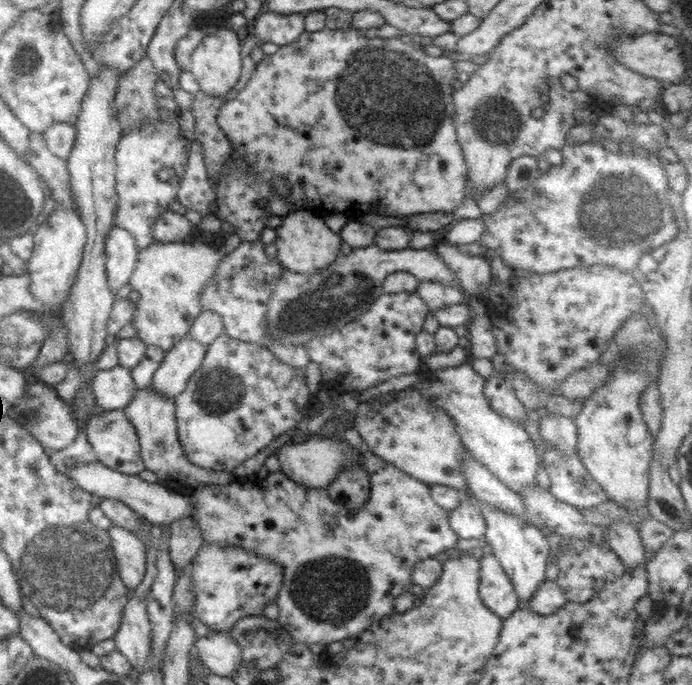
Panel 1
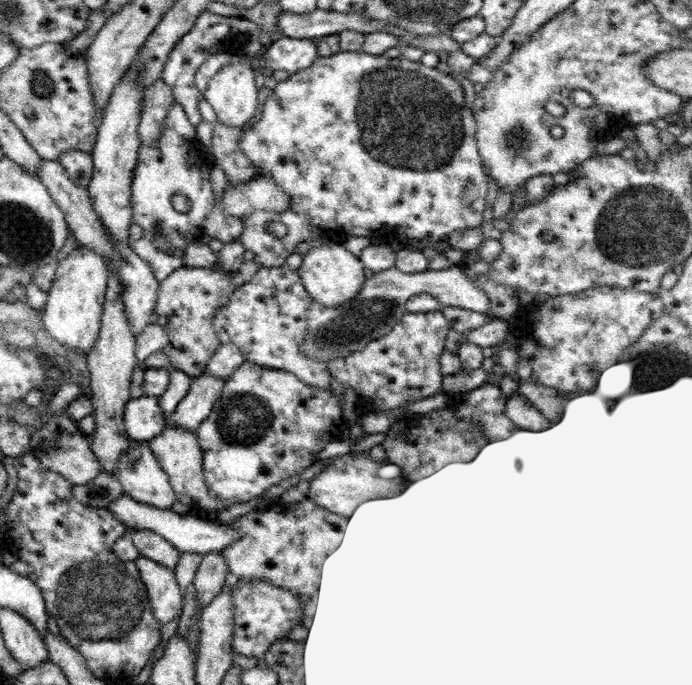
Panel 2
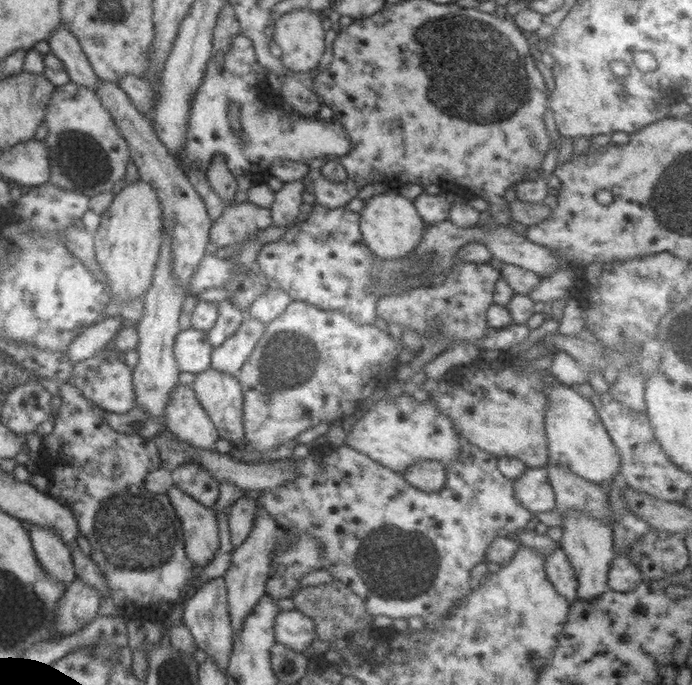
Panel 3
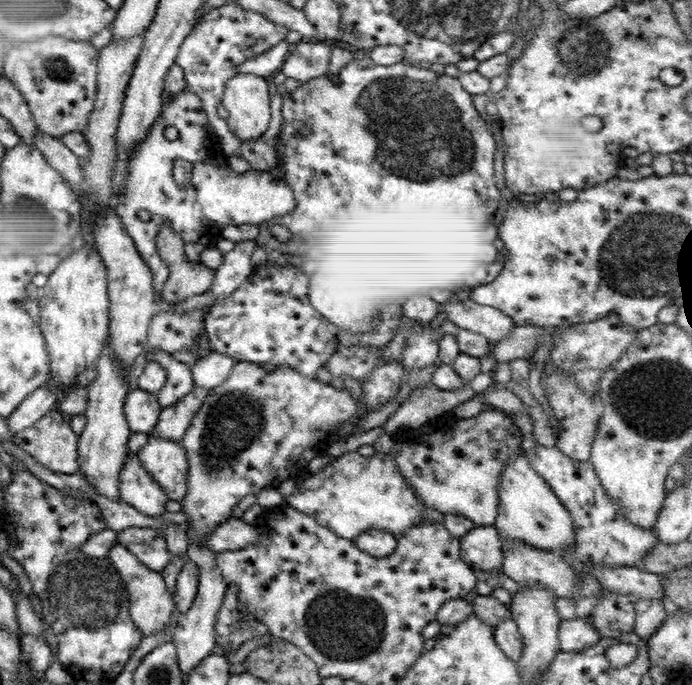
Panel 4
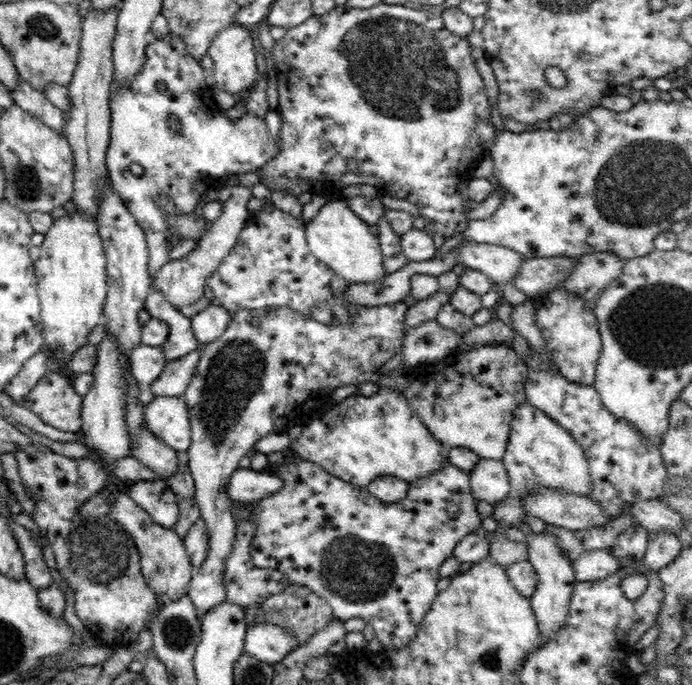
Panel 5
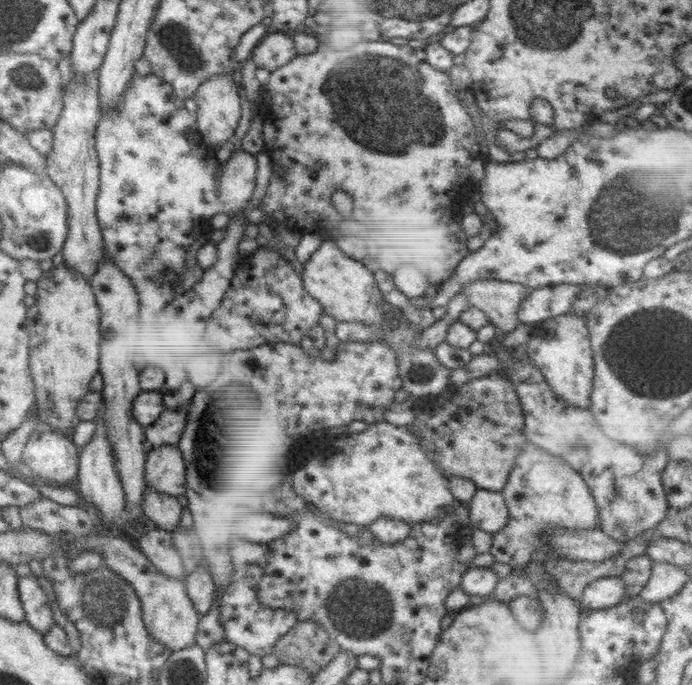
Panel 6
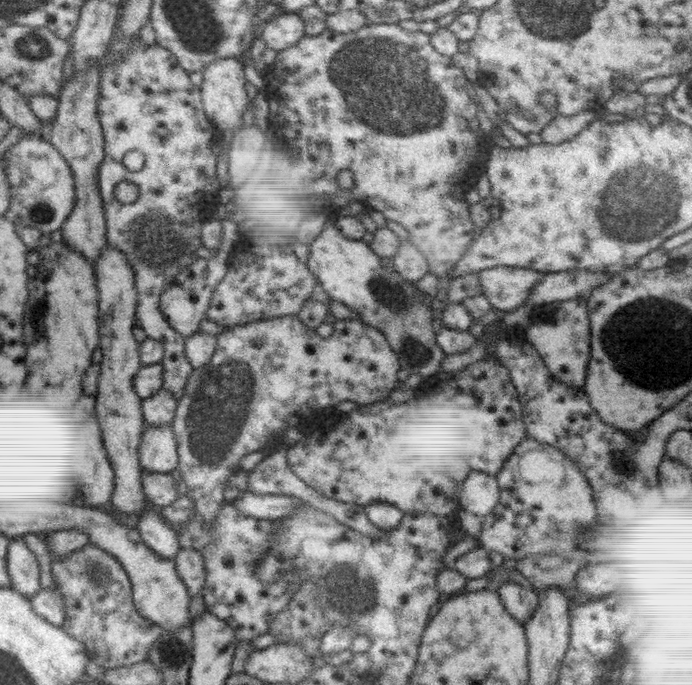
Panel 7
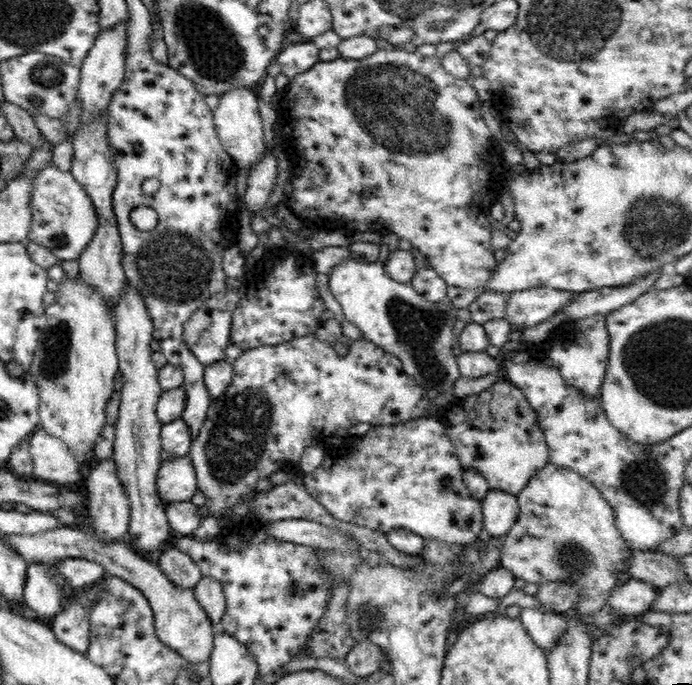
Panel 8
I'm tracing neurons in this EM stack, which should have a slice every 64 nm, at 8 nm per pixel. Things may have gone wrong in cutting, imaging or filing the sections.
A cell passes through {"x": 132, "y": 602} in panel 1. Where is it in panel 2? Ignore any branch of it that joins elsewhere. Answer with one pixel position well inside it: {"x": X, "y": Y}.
{"x": 174, "y": 675}

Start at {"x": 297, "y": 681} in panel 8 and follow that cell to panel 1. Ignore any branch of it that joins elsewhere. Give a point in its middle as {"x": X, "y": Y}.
{"x": 219, "y": 652}

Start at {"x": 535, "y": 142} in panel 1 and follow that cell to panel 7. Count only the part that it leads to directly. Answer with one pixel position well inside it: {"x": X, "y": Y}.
{"x": 595, "y": 22}

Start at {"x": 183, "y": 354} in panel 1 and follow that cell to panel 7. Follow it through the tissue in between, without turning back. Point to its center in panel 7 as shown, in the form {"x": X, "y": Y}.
{"x": 159, "y": 411}

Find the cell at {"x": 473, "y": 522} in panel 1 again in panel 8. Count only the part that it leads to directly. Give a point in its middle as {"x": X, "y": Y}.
{"x": 499, "y": 511}

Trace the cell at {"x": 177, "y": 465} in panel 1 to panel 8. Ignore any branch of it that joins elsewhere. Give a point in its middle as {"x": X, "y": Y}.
{"x": 176, "y": 482}

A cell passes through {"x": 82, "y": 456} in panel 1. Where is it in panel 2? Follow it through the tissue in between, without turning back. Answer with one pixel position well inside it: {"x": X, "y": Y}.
{"x": 104, "y": 488}

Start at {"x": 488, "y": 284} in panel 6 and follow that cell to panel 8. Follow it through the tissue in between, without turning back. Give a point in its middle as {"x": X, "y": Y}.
{"x": 526, "y": 308}

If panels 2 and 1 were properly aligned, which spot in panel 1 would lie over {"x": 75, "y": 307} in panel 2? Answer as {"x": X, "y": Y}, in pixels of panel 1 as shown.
{"x": 52, "y": 275}

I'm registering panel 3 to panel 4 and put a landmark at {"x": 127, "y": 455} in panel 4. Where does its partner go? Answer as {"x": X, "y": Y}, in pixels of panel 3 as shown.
{"x": 179, "y": 394}

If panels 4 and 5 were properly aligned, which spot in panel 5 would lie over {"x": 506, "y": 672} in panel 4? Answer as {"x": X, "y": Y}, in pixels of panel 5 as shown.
{"x": 523, "y": 606}

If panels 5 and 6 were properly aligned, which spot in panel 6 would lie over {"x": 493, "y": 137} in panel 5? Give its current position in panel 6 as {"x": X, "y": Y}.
{"x": 482, "y": 169}

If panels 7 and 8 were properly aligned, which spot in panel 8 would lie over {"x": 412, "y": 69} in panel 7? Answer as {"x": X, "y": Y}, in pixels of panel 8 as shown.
{"x": 427, "y": 92}

